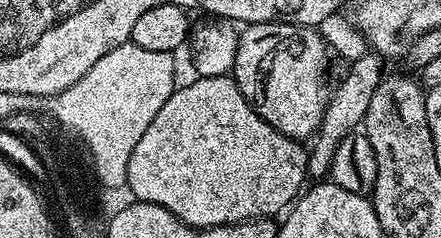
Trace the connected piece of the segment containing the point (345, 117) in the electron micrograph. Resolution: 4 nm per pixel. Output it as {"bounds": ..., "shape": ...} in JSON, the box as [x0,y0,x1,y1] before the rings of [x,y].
{"bounds":[307,53,386,179],"shape":[[[375,53],[367,54],[357,54],[347,64],[348,71],[329,96],[328,104],[324,109],[323,121],[320,123],[320,130],[313,138],[308,151],[307,169],[311,178],[322,179],[331,172],[334,153],[337,152],[338,145],[345,136],[355,132],[363,124],[366,109],[370,105],[370,97],[374,97],[374,89],[378,89],[380,82],[386,78],[385,60]]]}

